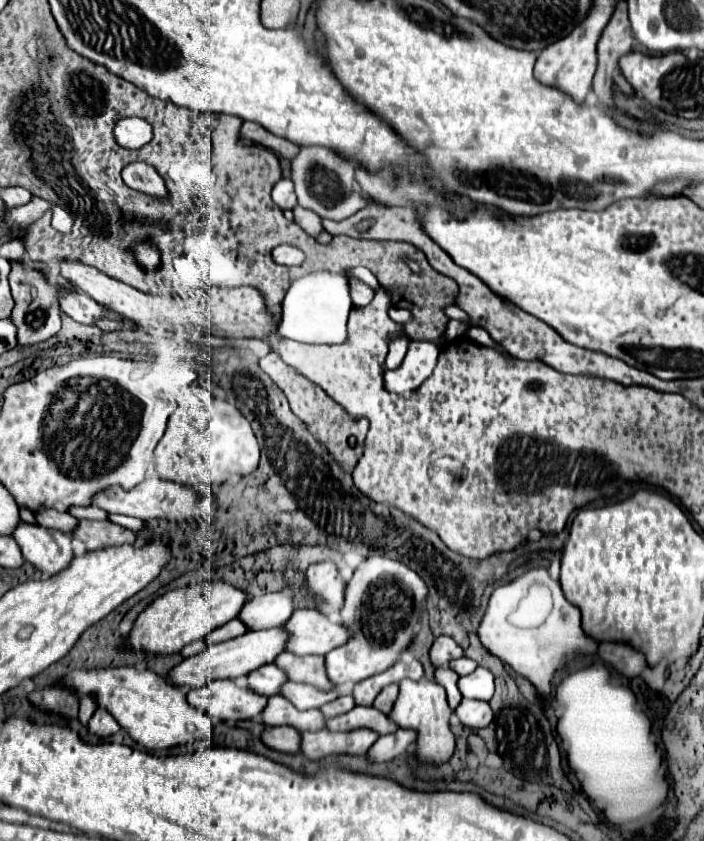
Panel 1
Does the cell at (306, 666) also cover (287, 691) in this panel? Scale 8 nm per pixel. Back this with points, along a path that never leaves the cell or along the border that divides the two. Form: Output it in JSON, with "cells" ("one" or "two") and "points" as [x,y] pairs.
{"cells":"two","points":[[287,681],[310,684],[311,686],[320,688],[324,691],[329,691],[335,688]]}

